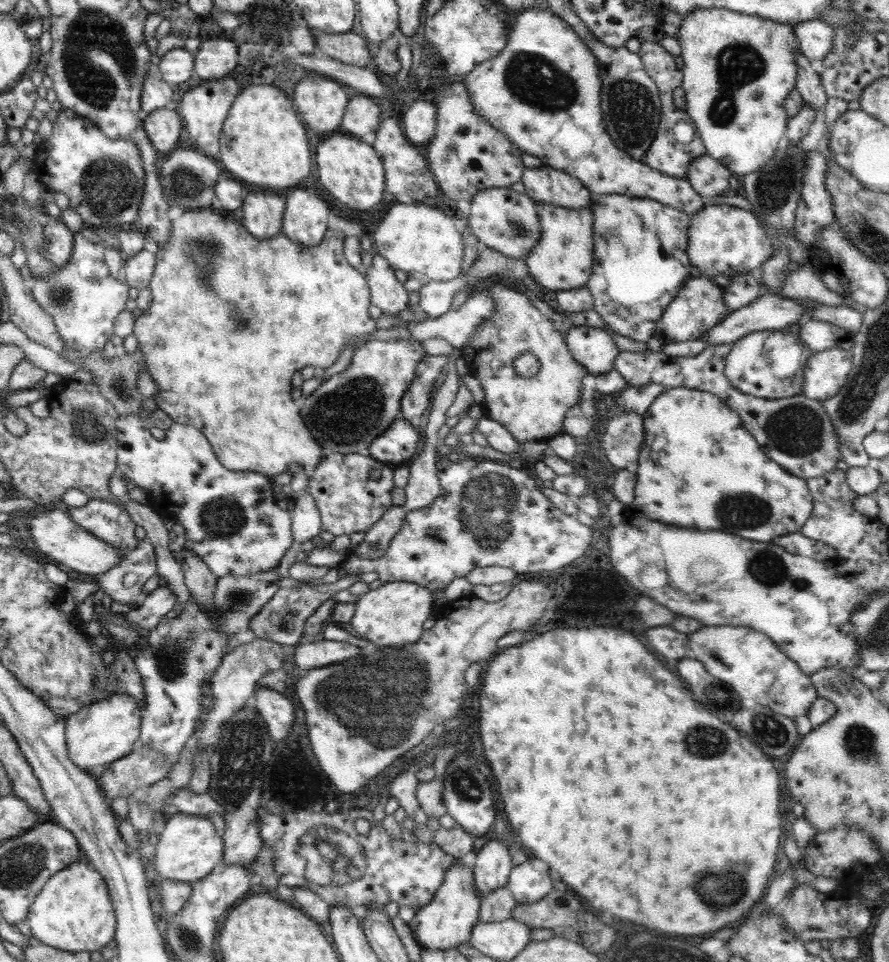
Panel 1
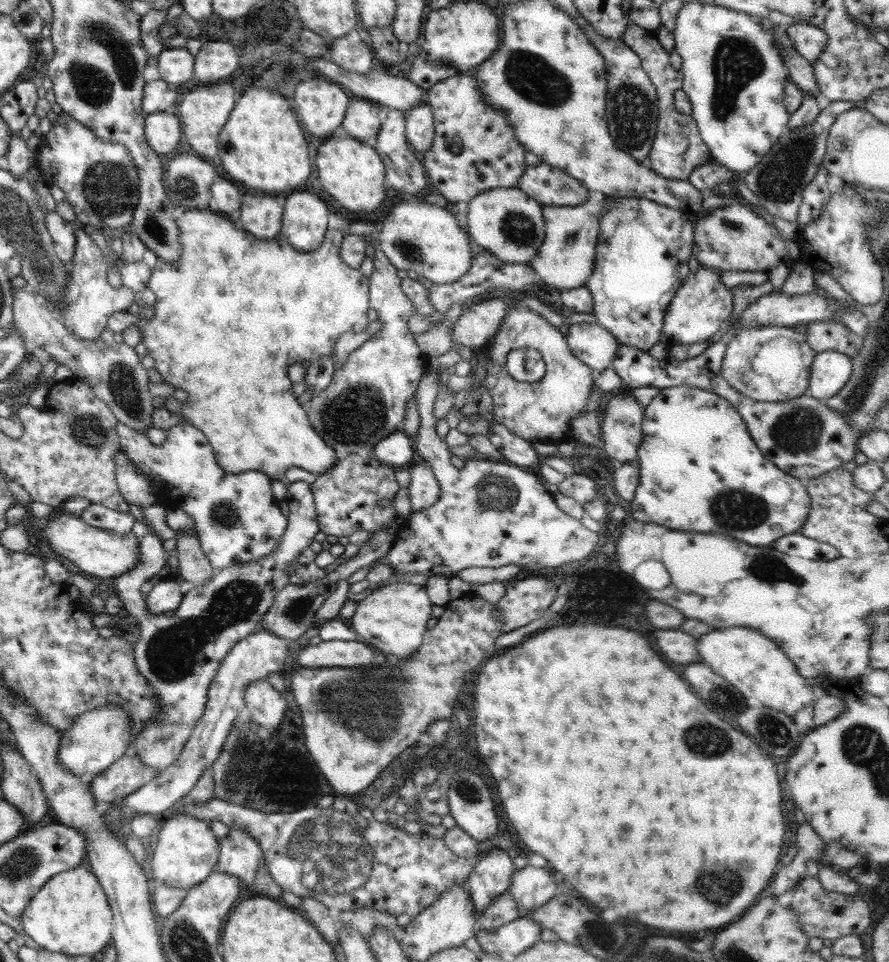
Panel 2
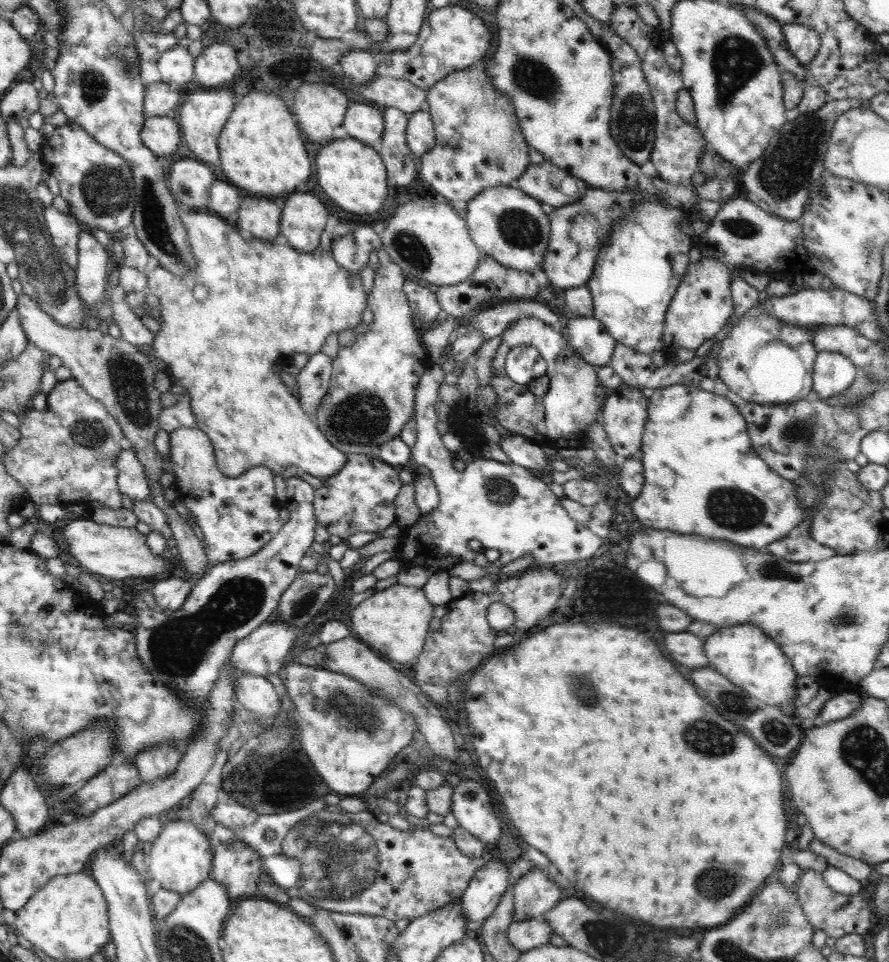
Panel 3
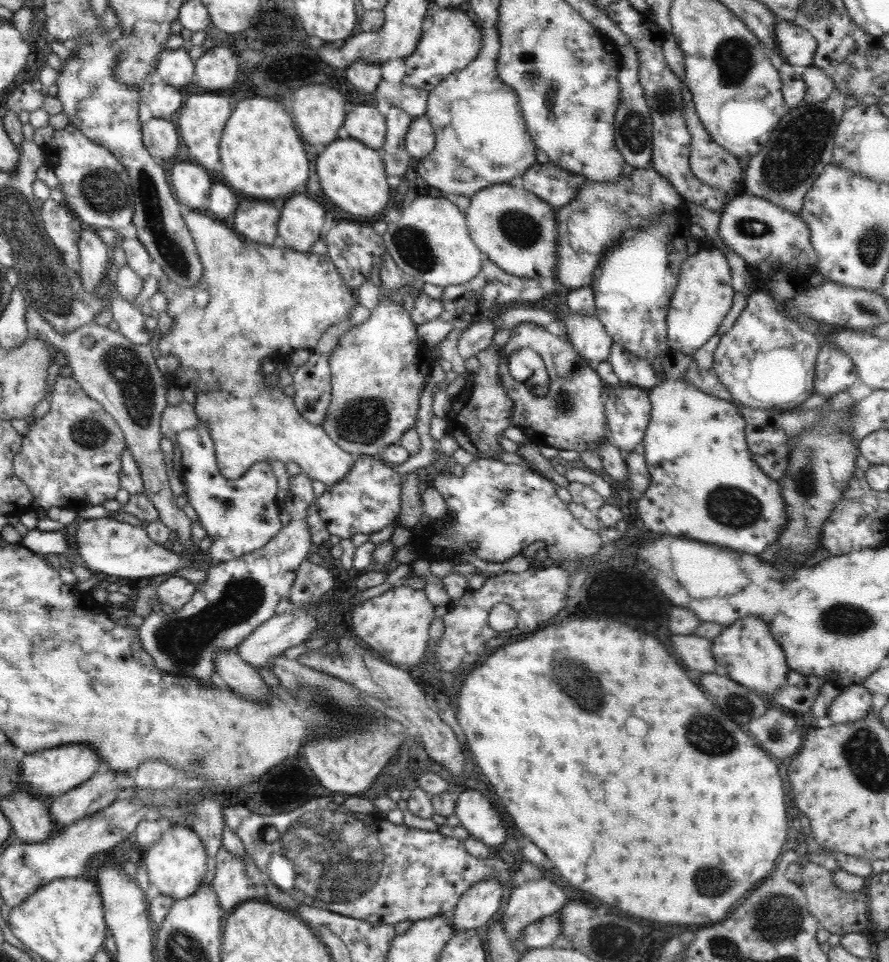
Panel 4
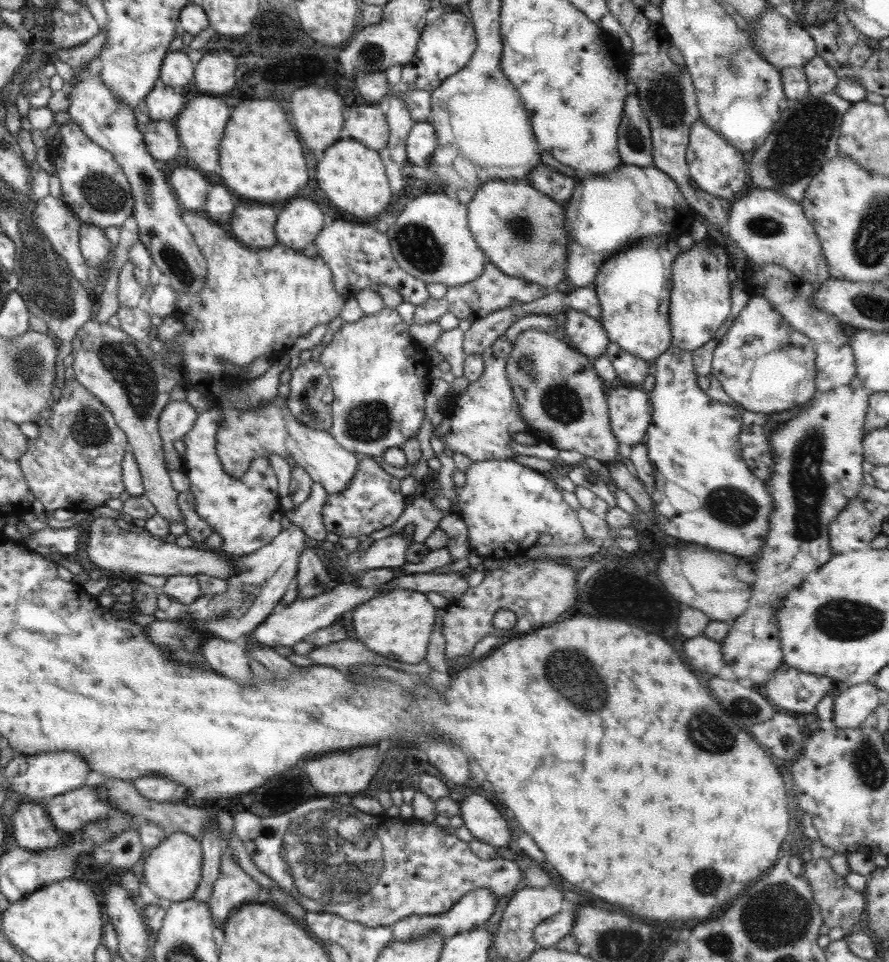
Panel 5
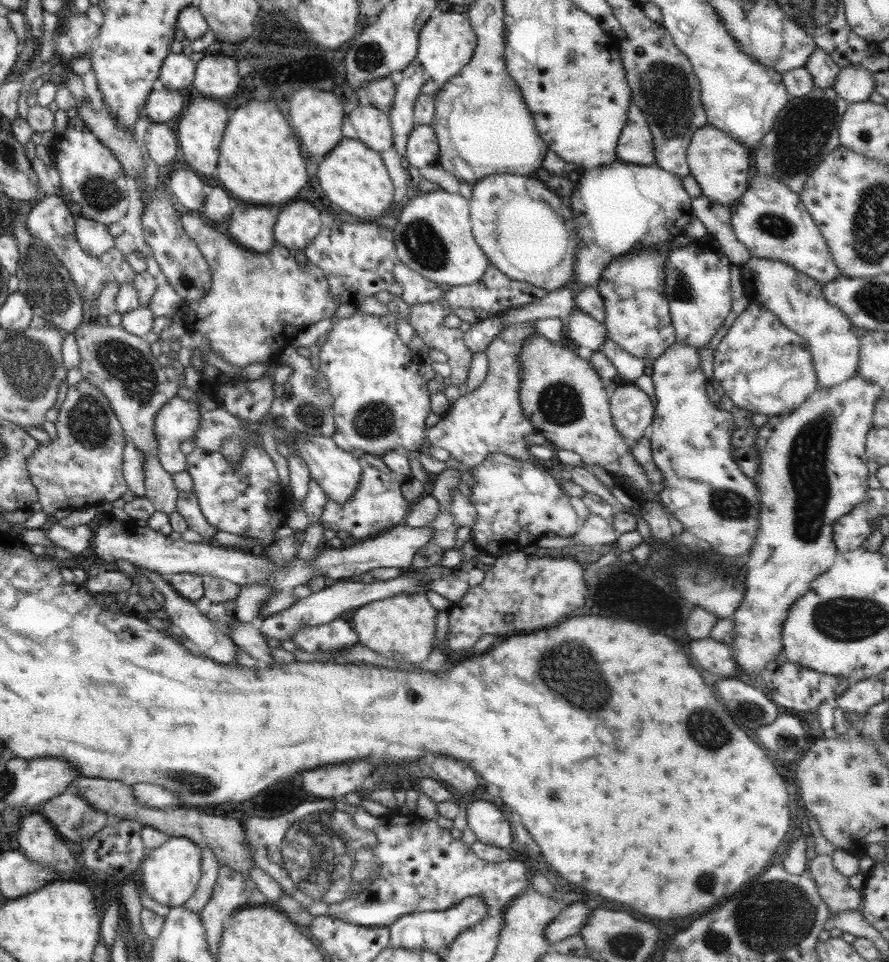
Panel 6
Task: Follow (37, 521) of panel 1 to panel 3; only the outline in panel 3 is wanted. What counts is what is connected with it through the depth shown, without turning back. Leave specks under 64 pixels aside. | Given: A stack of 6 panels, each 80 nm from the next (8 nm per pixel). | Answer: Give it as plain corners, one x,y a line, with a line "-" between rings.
75,517
60,528
64,542
68,544
68,554
71,554
88,573
112,579
144,578
151,574
159,575
168,572
172,561
162,557
162,554
152,554
145,543
146,535
136,527
110,526
100,524
85,517

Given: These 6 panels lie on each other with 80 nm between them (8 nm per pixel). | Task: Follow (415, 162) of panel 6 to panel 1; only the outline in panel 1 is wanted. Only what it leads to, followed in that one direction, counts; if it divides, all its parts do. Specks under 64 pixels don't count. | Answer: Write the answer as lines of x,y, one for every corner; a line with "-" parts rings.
416,100
404,112
401,122
403,132
411,144
424,147
433,138
436,131
436,108
430,101

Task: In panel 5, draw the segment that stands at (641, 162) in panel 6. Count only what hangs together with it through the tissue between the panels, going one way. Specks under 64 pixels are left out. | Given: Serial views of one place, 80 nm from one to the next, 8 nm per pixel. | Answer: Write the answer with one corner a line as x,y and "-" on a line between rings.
631,87
622,112
622,122
618,126
617,149
622,163
638,167
653,167
651,153
653,145
651,129
648,126
636,88

